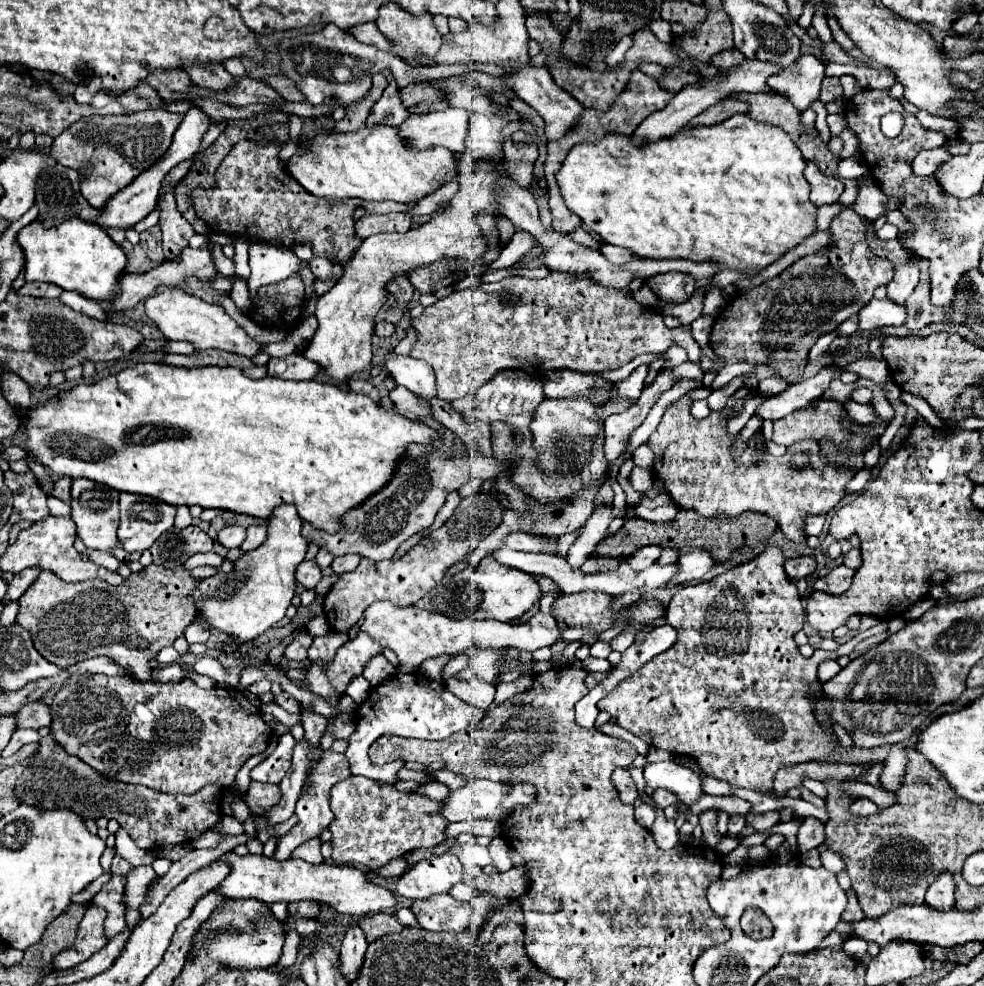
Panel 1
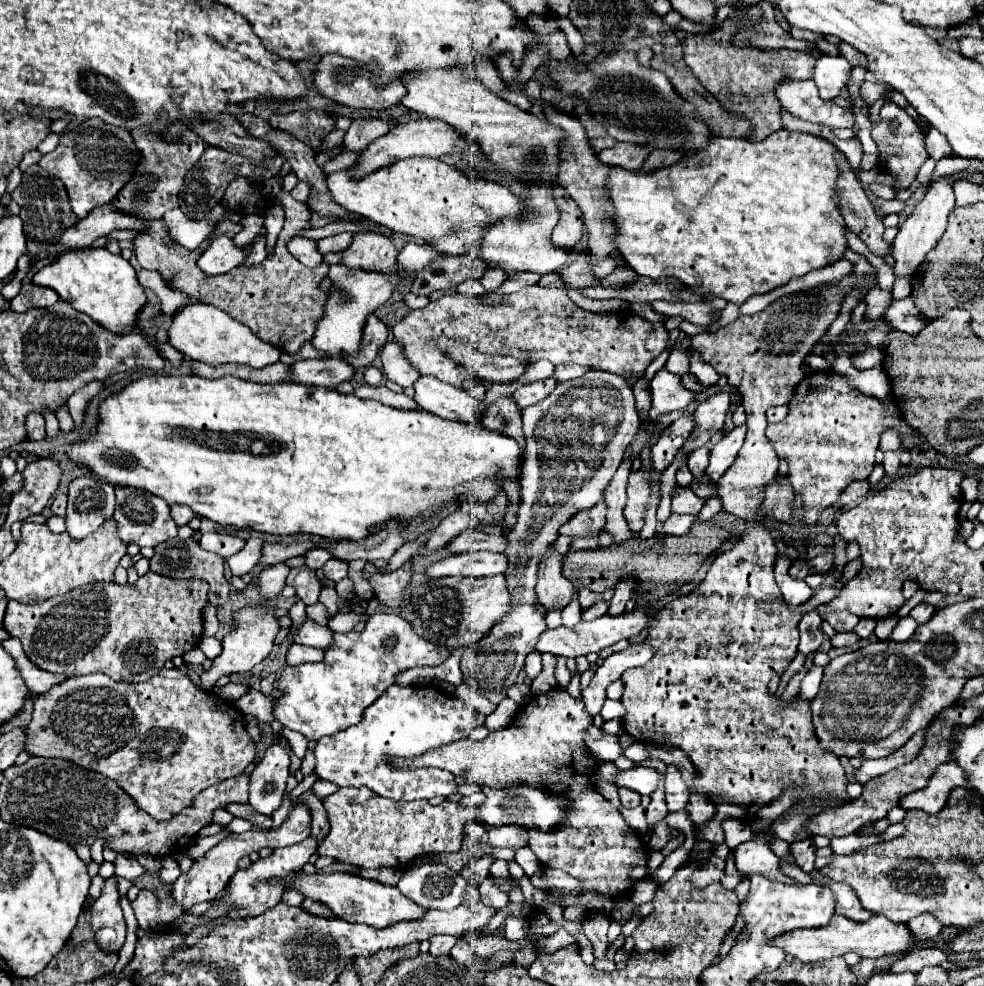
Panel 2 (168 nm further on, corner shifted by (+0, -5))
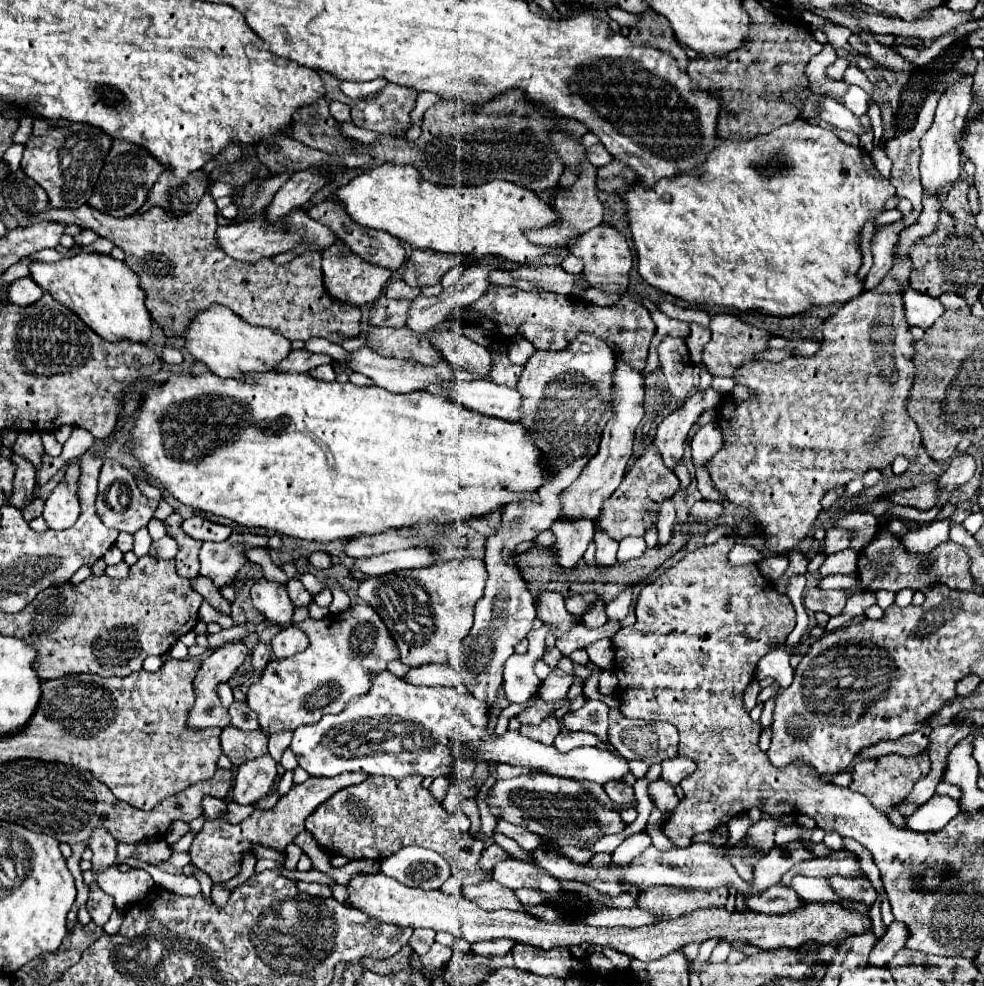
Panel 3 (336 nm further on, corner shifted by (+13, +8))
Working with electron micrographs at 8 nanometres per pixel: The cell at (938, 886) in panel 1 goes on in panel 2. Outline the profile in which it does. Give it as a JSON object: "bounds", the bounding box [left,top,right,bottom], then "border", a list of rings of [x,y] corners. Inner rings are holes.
{"bounds":[908,913,944,943],"border":[[[922,913],[908,921],[908,929],[912,931],[912,935],[916,935],[916,939],[920,939],[920,943],[924,943],[924,939],[936,939],[944,925],[934,915]]]}

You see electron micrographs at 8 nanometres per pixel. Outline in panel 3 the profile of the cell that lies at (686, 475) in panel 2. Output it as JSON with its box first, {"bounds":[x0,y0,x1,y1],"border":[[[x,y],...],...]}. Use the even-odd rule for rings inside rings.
{"bounds":[655,388,721,468],"border":[[[713,388],[697,390],[691,394],[679,408],[675,408],[663,422],[657,426],[655,446],[659,448],[663,462],[673,468],[677,460],[683,458],[683,448],[687,442],[687,434],[691,426],[699,420],[705,410],[717,408],[721,404],[721,394]]]}

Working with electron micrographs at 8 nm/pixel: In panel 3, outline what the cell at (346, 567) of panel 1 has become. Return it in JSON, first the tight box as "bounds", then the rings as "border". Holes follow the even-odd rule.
{"bounds":[309,552,331,570],"border":[[[313,552],[313,554],[309,554],[309,562],[317,570],[327,570],[331,566],[331,556],[325,552]]]}

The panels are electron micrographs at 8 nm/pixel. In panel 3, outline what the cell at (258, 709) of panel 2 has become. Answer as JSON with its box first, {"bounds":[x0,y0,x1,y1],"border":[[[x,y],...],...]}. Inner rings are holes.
{"bounds":[229,702,259,730],"border":[[[233,702],[229,706],[229,714],[231,714],[231,724],[241,730],[257,730],[259,728],[259,720],[257,720],[255,712],[251,712],[247,702]]]}

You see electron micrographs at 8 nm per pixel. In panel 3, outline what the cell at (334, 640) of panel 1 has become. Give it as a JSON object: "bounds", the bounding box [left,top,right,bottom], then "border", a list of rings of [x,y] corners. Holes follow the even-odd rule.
{"bounds":[251,576,295,624],"border":[[[259,576],[259,578],[255,578],[255,584],[251,588],[251,600],[253,600],[253,606],[261,614],[265,614],[271,622],[291,624],[295,606],[291,602],[285,586],[277,584],[277,582],[269,582],[267,578]]]}

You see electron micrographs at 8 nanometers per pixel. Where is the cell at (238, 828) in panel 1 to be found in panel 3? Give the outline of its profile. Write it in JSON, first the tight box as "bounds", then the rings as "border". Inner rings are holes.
{"bounds":[165,820,189,844],"border":[[[177,820],[171,824],[165,840],[168,844],[174,844],[178,842],[189,830],[189,823],[182,820]]]}

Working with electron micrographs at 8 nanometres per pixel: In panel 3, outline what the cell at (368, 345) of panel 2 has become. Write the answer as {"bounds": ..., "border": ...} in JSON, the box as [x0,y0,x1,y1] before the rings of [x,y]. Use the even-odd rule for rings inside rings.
{"bounds":[35,190,361,344],"border":[[[207,190],[201,198],[199,206],[183,214],[179,218],[165,212],[161,206],[155,206],[143,214],[133,214],[125,218],[115,218],[105,212],[95,210],[93,206],[85,204],[77,210],[47,210],[47,214],[41,214],[35,220],[55,220],[55,222],[67,222],[67,224],[79,224],[83,228],[91,228],[99,232],[99,236],[111,240],[115,246],[125,250],[125,262],[127,266],[139,276],[139,286],[147,294],[145,306],[151,312],[151,316],[161,324],[165,332],[173,332],[175,336],[183,334],[183,326],[203,308],[211,306],[213,302],[219,302],[227,308],[231,308],[235,314],[239,314],[245,322],[253,326],[265,326],[277,334],[283,334],[287,340],[309,340],[313,336],[323,336],[329,342],[341,344],[347,338],[355,338],[361,332],[361,310],[349,302],[341,302],[333,298],[325,284],[323,284],[323,270],[321,270],[321,254],[317,250],[307,250],[285,264],[275,264],[273,258],[263,258],[259,262],[241,262],[235,260],[221,250],[215,250],[215,230],[217,230],[217,204]]]}

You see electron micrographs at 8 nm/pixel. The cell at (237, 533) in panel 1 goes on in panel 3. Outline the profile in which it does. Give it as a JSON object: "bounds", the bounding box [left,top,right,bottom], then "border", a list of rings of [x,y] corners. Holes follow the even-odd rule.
{"bounds":[183,516,233,542],"border":[[[193,516],[193,518],[185,520],[183,530],[185,530],[185,534],[189,534],[191,538],[197,538],[201,542],[223,542],[233,532],[231,526],[215,524],[215,522],[201,518],[201,516]]]}

